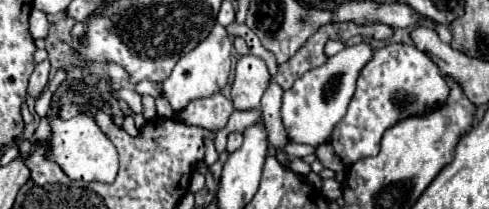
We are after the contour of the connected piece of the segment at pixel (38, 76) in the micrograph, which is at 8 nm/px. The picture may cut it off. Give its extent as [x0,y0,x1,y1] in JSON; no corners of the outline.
[27,60,51,98]

